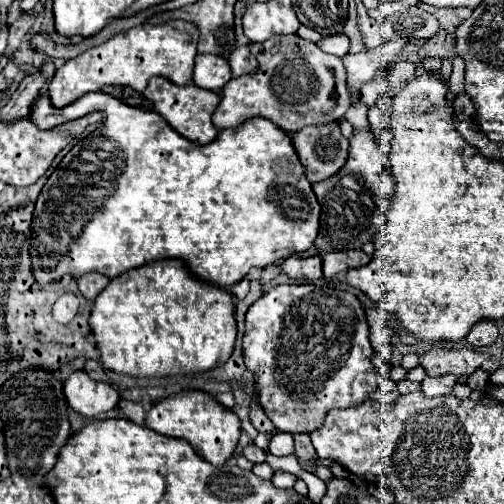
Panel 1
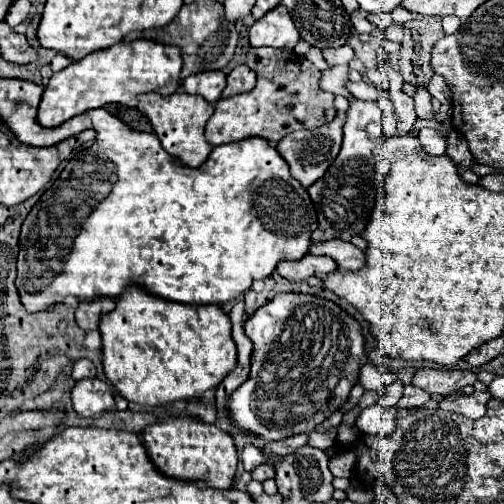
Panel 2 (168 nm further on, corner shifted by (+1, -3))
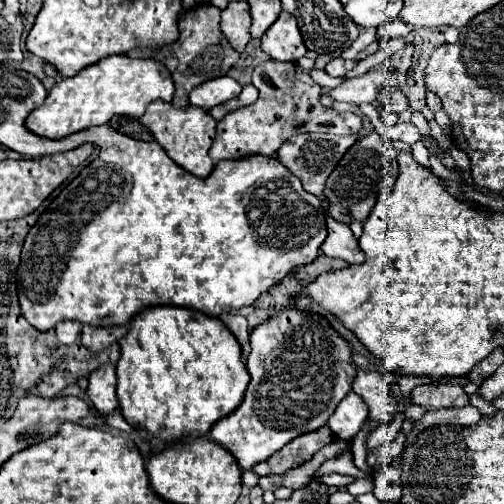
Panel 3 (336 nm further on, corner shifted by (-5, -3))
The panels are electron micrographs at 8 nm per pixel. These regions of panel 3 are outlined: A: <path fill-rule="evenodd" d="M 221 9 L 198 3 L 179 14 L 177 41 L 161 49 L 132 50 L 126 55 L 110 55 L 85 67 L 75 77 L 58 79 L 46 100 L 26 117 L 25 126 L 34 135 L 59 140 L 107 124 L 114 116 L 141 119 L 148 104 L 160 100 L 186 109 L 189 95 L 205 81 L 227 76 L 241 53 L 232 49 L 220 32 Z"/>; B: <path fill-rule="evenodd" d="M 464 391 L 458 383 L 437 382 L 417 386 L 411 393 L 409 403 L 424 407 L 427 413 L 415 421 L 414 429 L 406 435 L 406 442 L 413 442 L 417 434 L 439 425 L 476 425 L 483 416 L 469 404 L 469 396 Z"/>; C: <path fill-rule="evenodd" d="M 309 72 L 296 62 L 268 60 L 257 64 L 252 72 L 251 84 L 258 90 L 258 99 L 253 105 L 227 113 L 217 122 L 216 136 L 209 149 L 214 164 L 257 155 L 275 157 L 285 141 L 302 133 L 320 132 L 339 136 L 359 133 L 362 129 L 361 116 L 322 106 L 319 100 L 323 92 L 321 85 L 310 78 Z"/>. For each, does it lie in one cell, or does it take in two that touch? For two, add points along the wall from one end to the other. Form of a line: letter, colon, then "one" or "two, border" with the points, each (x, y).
A: two, border (128, 55), (133, 57), (145, 55), (161, 62), (166, 67), (174, 87), (171, 102)
B: two, border (469, 404), (459, 407), (437, 408), (427, 412)
C: one

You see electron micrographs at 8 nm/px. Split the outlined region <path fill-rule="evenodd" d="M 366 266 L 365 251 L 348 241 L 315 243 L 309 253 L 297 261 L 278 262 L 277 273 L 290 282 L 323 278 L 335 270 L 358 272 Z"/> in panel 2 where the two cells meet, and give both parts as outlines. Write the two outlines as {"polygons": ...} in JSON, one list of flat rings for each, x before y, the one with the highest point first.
{"polygons":[[[331,240,315,243,309,247,309,253,317,256,331,257,337,270,358,272,366,266,365,251,348,241]],[[308,253,297,261,282,260,278,262,277,273,290,282,304,281,309,278,323,278,337,270,331,257,317,256]]]}

